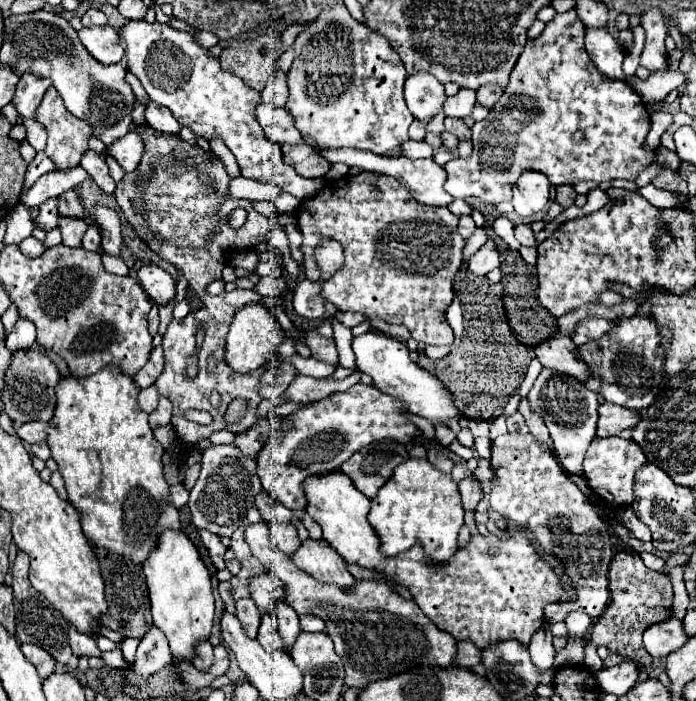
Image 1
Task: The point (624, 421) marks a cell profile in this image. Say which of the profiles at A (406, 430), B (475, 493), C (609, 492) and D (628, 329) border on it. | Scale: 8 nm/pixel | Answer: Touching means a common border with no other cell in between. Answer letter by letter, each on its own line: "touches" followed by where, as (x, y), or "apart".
A: apart
B: apart
C: touches (607, 437)
D: touches (618, 404)

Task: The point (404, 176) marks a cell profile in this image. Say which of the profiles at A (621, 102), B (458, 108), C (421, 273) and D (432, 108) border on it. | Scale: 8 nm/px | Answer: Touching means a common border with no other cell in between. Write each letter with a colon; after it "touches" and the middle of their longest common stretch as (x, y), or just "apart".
A: touches (444, 183)
B: apart
C: touches (410, 192)
D: apart

